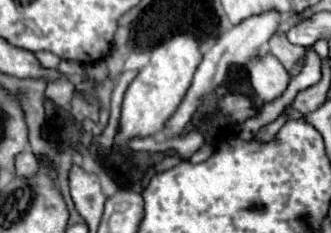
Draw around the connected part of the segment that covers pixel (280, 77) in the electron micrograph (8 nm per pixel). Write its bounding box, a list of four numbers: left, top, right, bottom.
[250,54,290,104]

